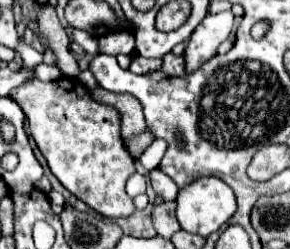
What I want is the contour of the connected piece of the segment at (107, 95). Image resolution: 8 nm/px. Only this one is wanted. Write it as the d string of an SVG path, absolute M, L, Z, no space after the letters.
M103 88L89 90L91 96L103 104L113 106L117 112L121 112L121 136L127 140L131 136L137 136L145 128L143 110L135 96L131 94L113 94Z

